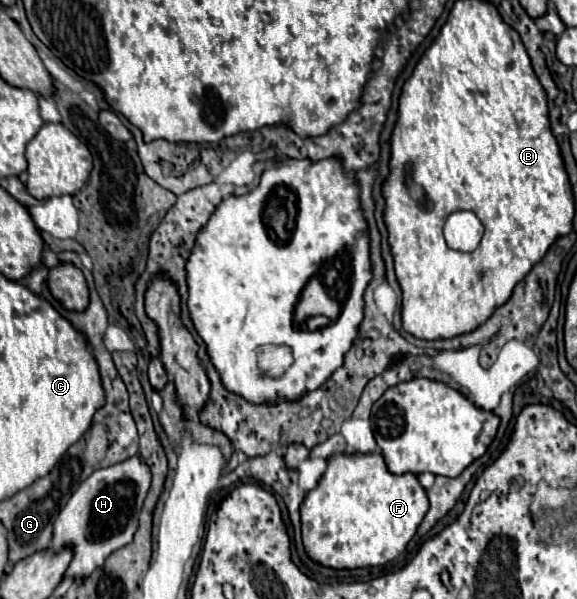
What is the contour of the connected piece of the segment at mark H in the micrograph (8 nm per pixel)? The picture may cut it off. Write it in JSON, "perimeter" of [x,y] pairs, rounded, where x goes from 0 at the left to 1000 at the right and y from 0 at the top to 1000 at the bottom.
{"perimeter":[[[229,761],[208,775],[191,781],[163,785],[125,825],[118,841],[107,848],[94,871],[87,922],[104,922],[107,915],[121,915],[125,935],[114,952],[114,965],[149,968],[166,948],[180,942],[180,935],[205,915],[229,905],[239,885],[239,858],[246,851],[246,838],[260,815],[260,785],[239,765]]]}

